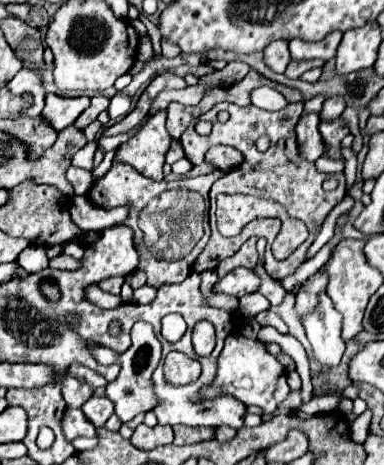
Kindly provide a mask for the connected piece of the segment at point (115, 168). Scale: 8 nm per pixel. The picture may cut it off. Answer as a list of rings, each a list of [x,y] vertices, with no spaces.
[[[113,162],[109,172],[103,178],[93,182],[93,186],[87,192],[87,198],[91,200],[91,204],[103,210],[111,210],[117,206],[129,206],[129,214],[121,224],[133,230],[139,230],[137,216],[141,208],[145,208],[145,204],[151,198],[159,196],[165,188],[169,186],[141,176],[133,166],[125,162]]]

